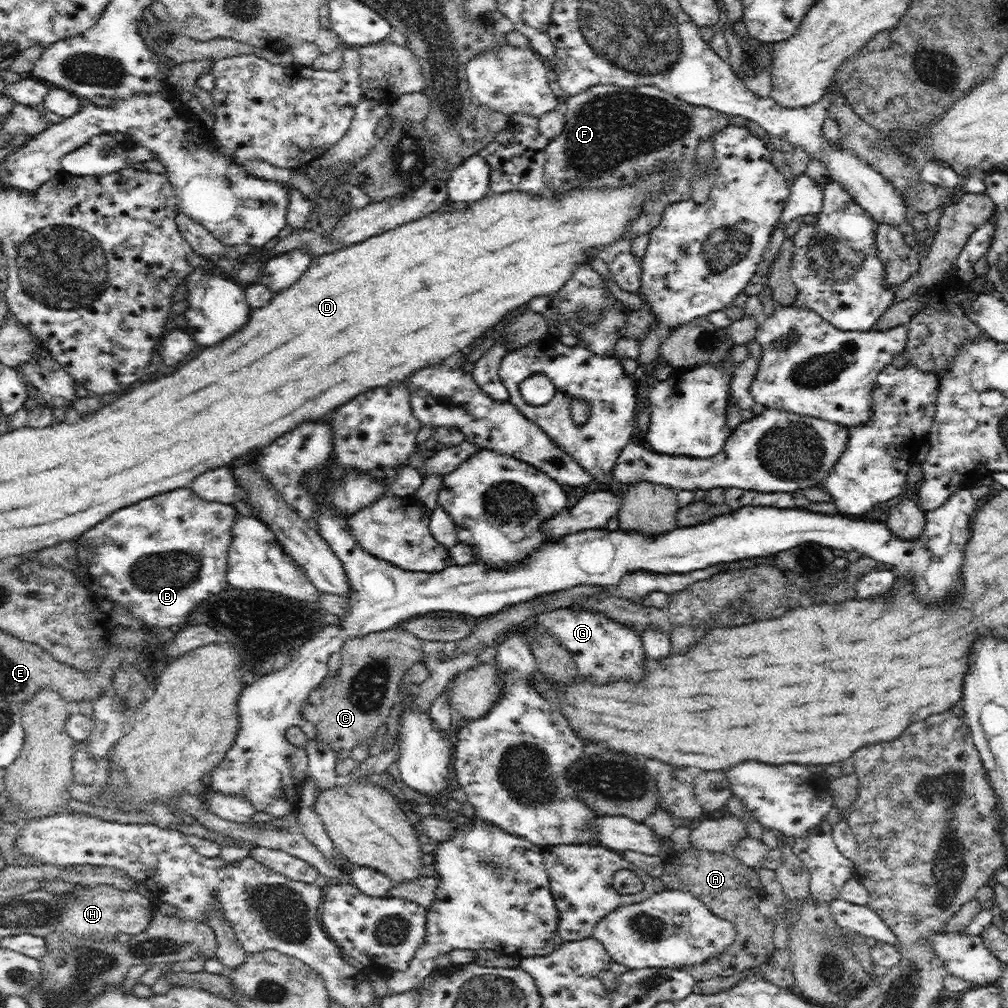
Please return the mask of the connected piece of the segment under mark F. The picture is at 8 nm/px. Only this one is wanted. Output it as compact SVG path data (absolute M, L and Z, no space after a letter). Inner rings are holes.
M596 84L576 96L568 96L562 109L564 130L545 148L543 176L556 196L572 188L616 188L620 184L632 184L650 174L646 170L660 170L662 166L678 170L676 182L643 204L639 217L628 225L625 235L615 243L597 248L598 256L606 262L617 285L632 294L638 293L642 257L632 252L632 240L652 232L669 203L691 199L696 146L702 140L712 139L728 125L730 116L707 106L688 104L654 85L628 88Z

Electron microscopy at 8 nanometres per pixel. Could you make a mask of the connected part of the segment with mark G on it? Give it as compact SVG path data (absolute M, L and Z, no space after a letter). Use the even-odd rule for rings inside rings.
M556 609L544 611L533 620L564 645L574 656L578 674L598 684L616 680L638 682L644 678L644 648L639 632L590 609Z

